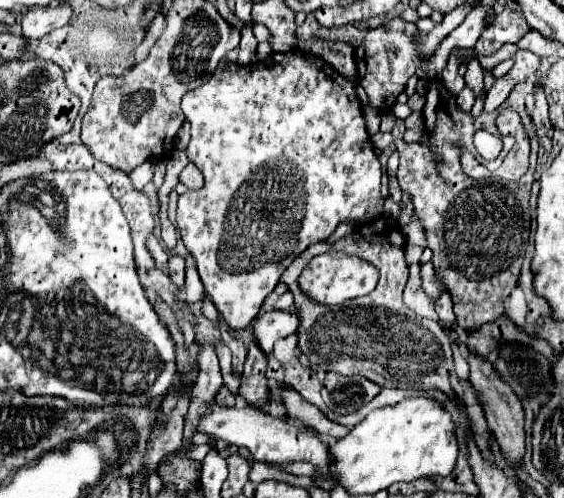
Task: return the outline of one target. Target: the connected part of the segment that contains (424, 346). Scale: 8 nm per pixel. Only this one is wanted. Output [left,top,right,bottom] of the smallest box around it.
[283,217,453,395]

